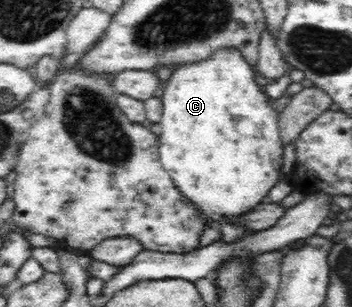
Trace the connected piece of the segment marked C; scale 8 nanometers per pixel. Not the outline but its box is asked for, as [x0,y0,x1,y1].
[159,47,283,244]

